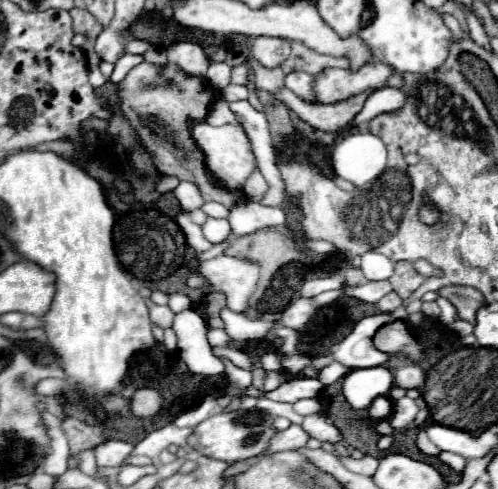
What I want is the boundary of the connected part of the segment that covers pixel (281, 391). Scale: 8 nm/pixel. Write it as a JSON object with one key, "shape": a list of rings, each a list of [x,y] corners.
{"shape":[[[292,379],[292,381],[286,381],[282,383],[276,391],[272,393],[262,393],[254,387],[250,387],[246,391],[246,395],[254,395],[254,397],[270,397],[274,401],[286,401],[286,403],[294,403],[298,399],[304,399],[304,397],[316,397],[322,389],[322,383],[318,379]]]}

